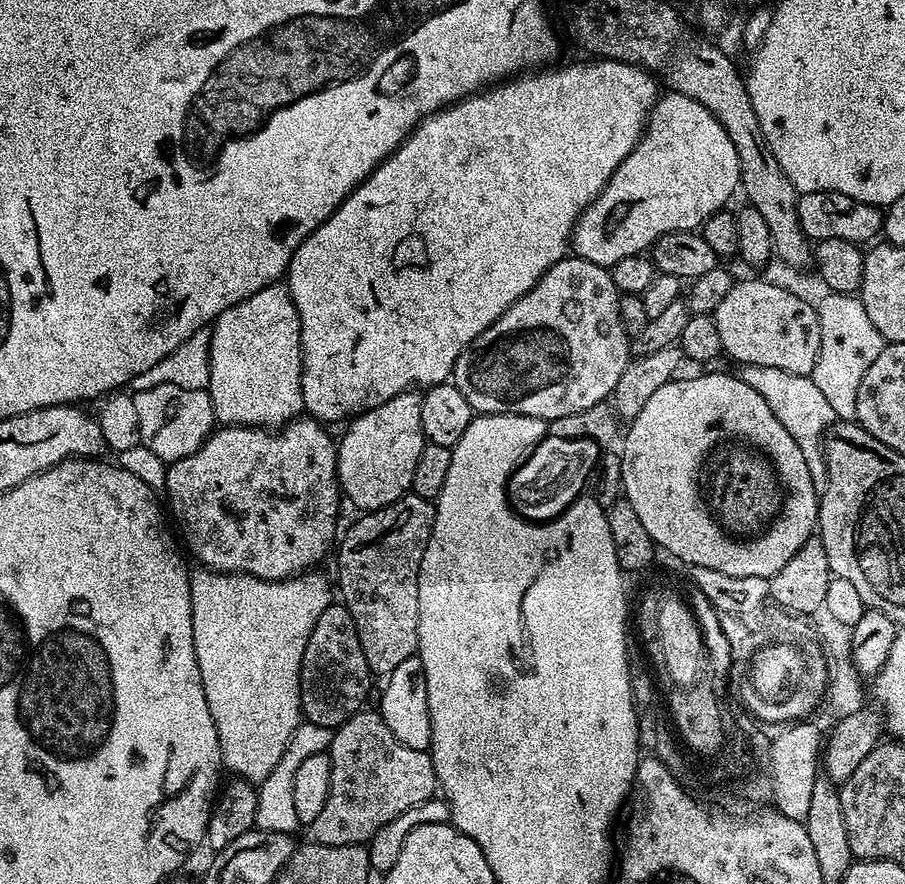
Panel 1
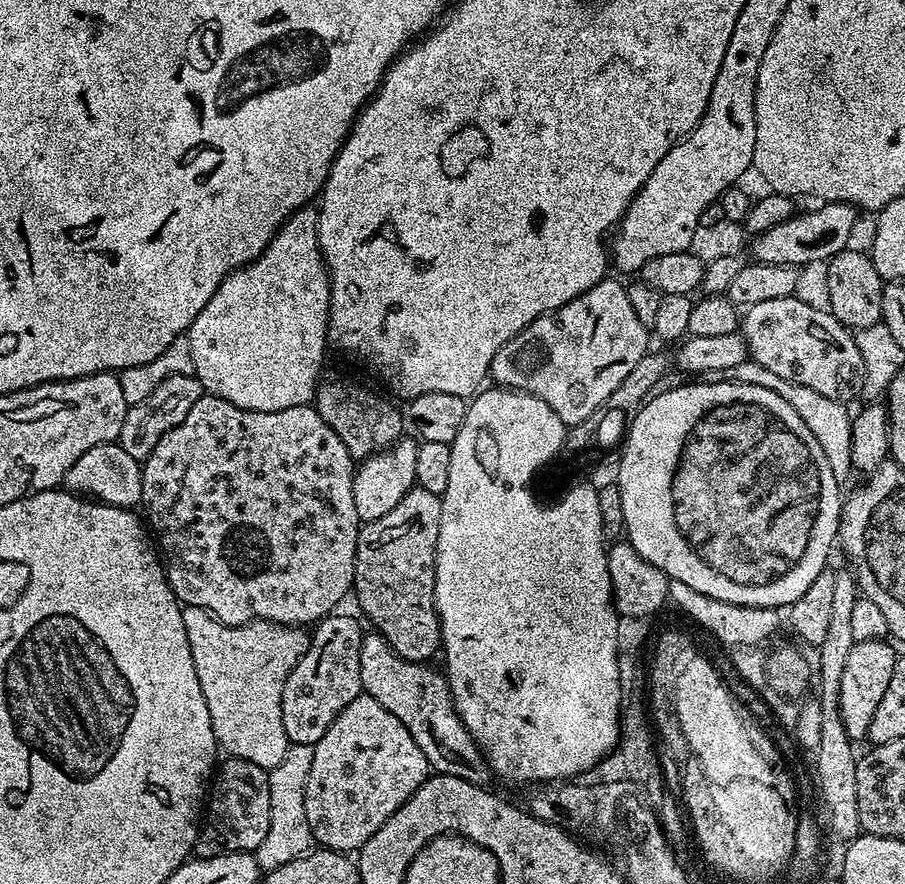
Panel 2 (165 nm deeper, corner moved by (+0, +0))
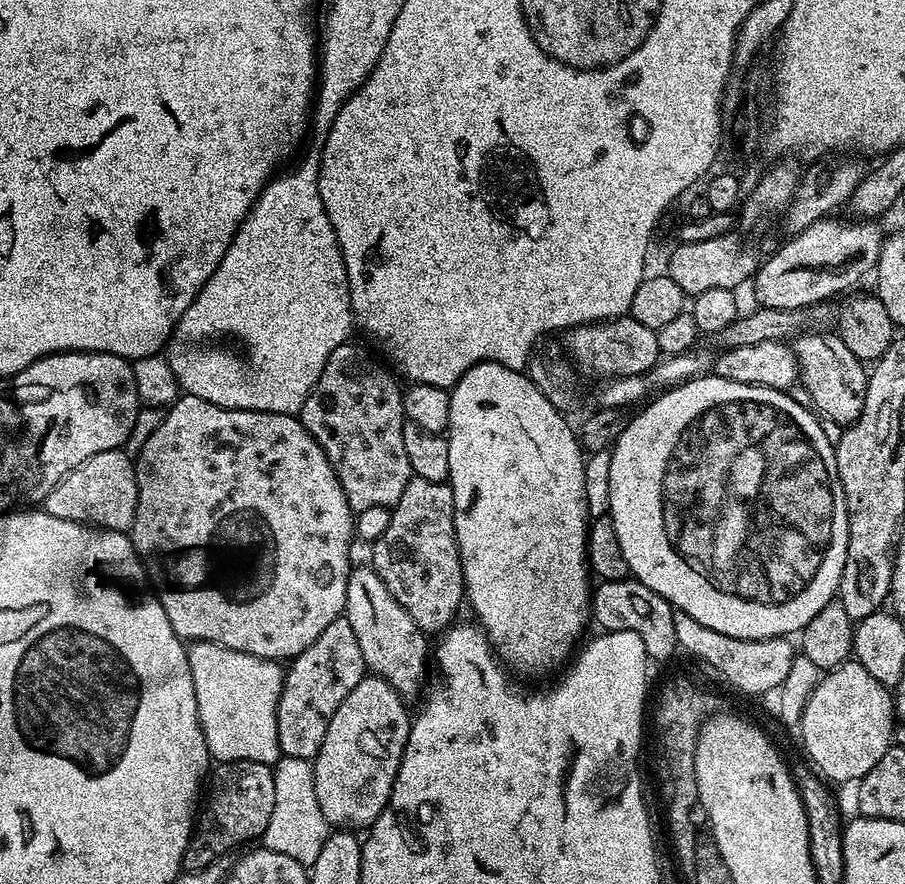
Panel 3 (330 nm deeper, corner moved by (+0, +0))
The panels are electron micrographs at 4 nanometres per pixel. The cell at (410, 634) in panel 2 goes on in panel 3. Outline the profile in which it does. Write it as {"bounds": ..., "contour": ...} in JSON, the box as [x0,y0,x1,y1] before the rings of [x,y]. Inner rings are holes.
{"bounds":[370,476,465,634],"contour":[[[413,476],[412,481],[402,490],[402,498],[391,509],[390,526],[371,545],[370,566],[386,582],[386,590],[394,594],[396,601],[410,614],[425,634],[443,634],[457,619],[456,611],[465,603],[464,575],[460,561],[460,547],[456,541],[454,524],[454,494],[447,482],[426,482],[426,478]]]}

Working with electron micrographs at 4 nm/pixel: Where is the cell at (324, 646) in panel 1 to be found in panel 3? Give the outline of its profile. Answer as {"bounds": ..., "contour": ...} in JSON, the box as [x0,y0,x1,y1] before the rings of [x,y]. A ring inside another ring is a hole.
{"bounds":[276,616,366,760],"contour":[[[340,616],[287,665],[276,715],[281,753],[303,760],[315,760],[318,750],[322,750],[322,738],[326,738],[326,726],[330,726],[334,710],[346,702],[346,694],[350,694],[350,690],[354,690],[365,675],[366,667],[357,636],[348,617]]]}

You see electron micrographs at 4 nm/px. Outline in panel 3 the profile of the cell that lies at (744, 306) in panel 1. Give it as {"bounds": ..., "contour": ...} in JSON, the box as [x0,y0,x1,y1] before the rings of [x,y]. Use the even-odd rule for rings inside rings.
{"bounds":[795,331,868,426],"contour":[[[835,331],[814,334],[808,332],[795,337],[796,364],[800,367],[799,383],[812,399],[812,408],[824,420],[833,420],[841,426],[853,424],[864,405],[868,372],[865,365],[854,354],[850,354],[846,342]]]}

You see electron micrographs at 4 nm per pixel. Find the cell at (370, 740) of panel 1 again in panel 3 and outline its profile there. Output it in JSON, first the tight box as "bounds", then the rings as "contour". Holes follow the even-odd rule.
{"bounds":[312,674,412,830],"contour":[[[366,674],[358,686],[346,694],[346,702],[334,710],[334,718],[330,718],[330,726],[326,726],[326,738],[322,738],[322,750],[318,750],[316,759],[312,761],[314,794],[318,794],[318,806],[322,806],[322,814],[329,826],[340,830],[367,829],[378,818],[378,814],[382,814],[386,802],[392,797],[398,766],[402,762],[402,754],[412,729],[407,706],[405,698],[387,680]]]}

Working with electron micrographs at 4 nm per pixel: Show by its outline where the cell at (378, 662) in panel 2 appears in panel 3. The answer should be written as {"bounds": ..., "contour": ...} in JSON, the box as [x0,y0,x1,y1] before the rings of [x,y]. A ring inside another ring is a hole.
{"bounds":[344,566,430,700],"contour":[[[371,566],[353,567],[346,586],[344,615],[357,636],[365,667],[375,676],[381,676],[406,700],[421,695],[425,687],[426,670],[430,668],[430,642],[417,623],[402,610],[402,606],[386,590],[386,582],[378,578]]]}

